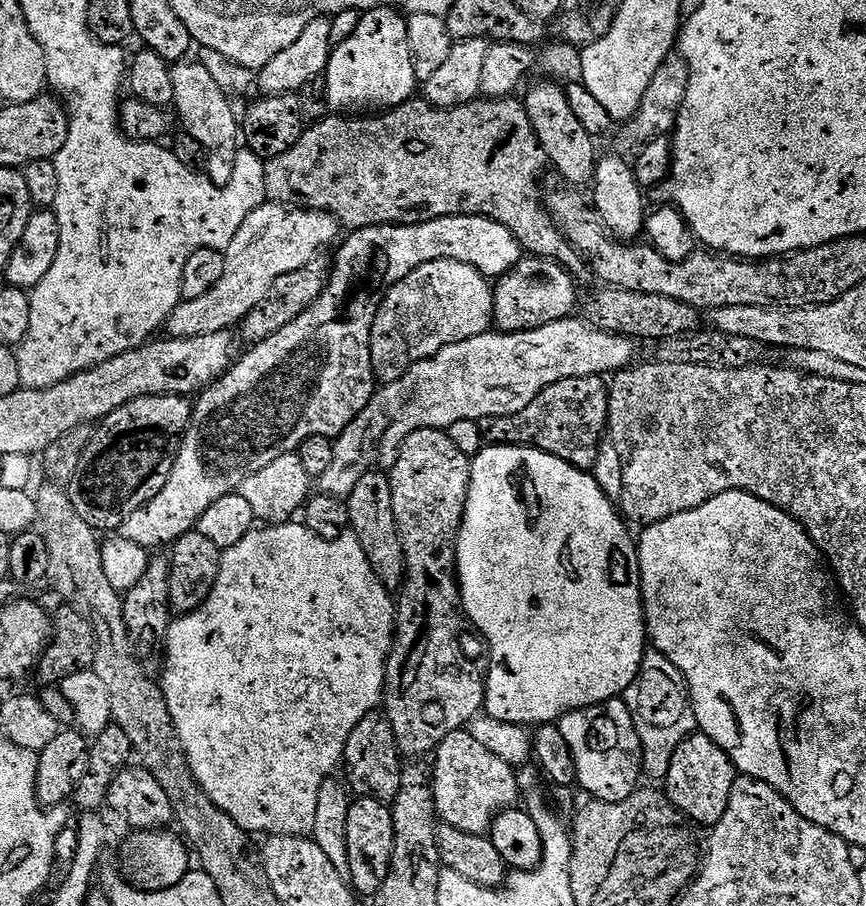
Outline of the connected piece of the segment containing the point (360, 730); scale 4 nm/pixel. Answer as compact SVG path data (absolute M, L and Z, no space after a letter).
M373 714L362 718L362 722L354 726L344 747L342 772L348 775L347 787L352 792L356 791L357 797L391 805L396 799L404 773L400 760L402 761L402 753L396 744L394 730L390 726L388 717L383 714Z

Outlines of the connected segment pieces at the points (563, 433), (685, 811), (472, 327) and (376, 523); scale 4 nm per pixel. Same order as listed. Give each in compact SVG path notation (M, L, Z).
M598 376L554 382L554 386L544 388L542 394L526 406L526 410L479 421L483 443L488 446L509 444L515 448L537 448L556 456L564 452L562 448L578 448L578 444L602 440L608 427L608 389L609 385Z
M693 734L680 743L670 762L666 777L666 795L672 807L693 825L715 826L722 818L722 814L726 814L730 790L737 775L732 759L712 739L703 734Z
M440 259L418 266L408 277L388 288L379 301L379 308L372 326L372 370L381 385L393 384L403 378L413 364L429 360L440 349L454 342L468 340L489 331L492 319L492 294L490 280L468 264Z
M380 470L368 472L358 482L358 486L354 486L352 493L346 497L346 503L350 531L358 538L362 550L366 550L374 574L389 593L399 593L406 584L406 569L404 567L404 547L400 541L400 531L394 518L391 479Z

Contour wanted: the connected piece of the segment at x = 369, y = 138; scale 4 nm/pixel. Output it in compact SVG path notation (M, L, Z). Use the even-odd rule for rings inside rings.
M413 98L375 118L328 114L313 128L312 125L305 127L298 142L294 142L286 154L265 163L265 194L274 204L329 212L348 230L424 223L447 216L481 216L506 226L529 257L555 260L576 278L589 275L590 268L584 257L558 230L544 206L540 192L540 175L544 168L544 150L519 99L477 98L456 108L436 108L424 98Z

